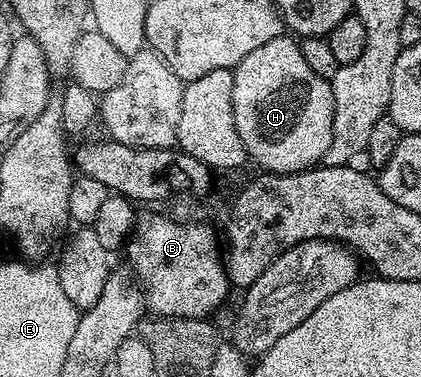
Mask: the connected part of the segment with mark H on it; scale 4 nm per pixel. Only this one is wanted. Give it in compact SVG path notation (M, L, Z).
M281 37L266 41L254 49L232 71L234 77L234 125L242 145L246 145L249 160L260 166L259 170L273 175L289 175L299 171L311 171L323 160L326 149L332 144L334 133L334 93L331 82L323 79L306 61L295 38Z

